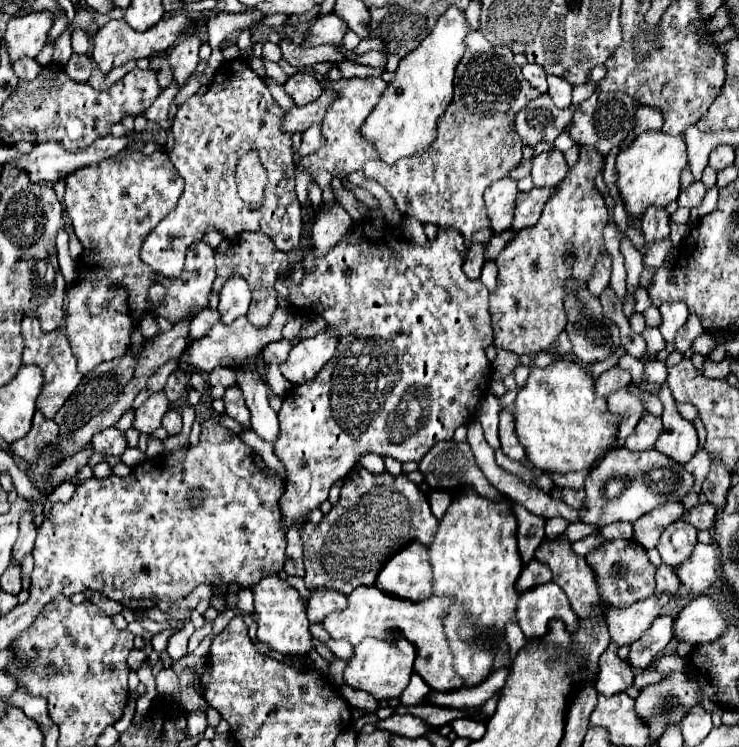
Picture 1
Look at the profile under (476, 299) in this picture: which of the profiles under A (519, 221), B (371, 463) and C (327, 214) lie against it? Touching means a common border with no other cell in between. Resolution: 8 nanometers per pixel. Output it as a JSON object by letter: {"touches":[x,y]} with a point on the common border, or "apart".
{"A":"apart","B":{"touches":[369,454]},"C":{"touches":[336,244]}}

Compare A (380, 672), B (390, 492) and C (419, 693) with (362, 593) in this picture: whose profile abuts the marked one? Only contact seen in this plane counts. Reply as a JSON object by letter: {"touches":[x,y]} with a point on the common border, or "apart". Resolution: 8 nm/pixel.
{"A":{"touches":[388,637]},"B":{"touches":[360,586]},"C":{"touches":[425,679]}}

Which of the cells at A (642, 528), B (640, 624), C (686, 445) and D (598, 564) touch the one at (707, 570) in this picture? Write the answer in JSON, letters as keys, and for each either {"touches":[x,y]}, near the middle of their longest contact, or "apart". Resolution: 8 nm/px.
{"A":"apart","B":"apart","C":"apart","D":"apart"}

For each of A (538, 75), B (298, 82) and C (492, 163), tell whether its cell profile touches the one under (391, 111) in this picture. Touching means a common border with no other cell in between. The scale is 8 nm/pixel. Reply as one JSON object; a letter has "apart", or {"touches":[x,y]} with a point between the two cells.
{"A":"apart","B":"apart","C":{"touches":[441,115]}}

